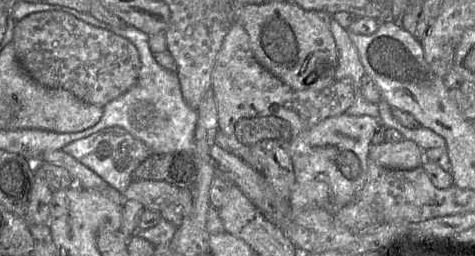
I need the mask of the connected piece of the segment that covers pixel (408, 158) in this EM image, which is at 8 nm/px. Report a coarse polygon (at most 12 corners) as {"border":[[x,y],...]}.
{"border":[[416,142],[372,145],[369,157],[388,169],[422,165]]}

